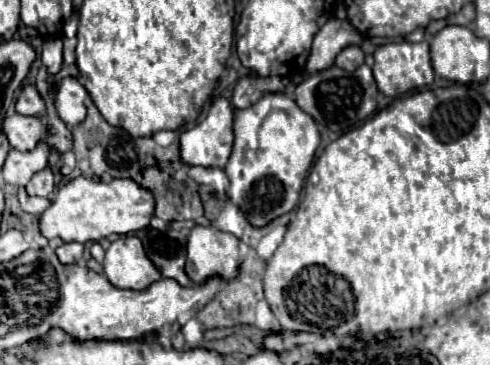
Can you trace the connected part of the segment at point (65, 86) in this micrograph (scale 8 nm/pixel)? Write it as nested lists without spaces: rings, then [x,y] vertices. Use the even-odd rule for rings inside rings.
[[[64,77],[64,79],[60,79],[54,101],[56,101],[56,111],[58,111],[60,119],[68,127],[74,127],[74,125],[84,121],[84,117],[86,117],[84,97],[86,95],[88,95],[86,89],[78,83],[76,77]]]

